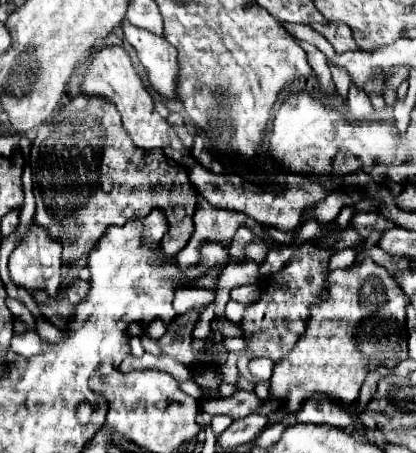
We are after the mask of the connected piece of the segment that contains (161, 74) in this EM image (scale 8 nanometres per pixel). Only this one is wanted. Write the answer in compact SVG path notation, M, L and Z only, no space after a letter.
M128 21L122 23L126 41L134 47L142 67L148 73L150 85L168 99L176 99L174 85L178 77L178 53L176 49L164 39L146 29L138 29Z

